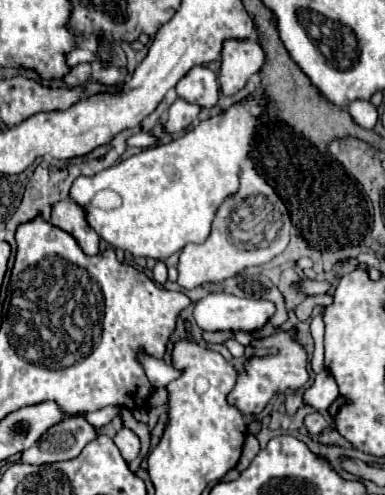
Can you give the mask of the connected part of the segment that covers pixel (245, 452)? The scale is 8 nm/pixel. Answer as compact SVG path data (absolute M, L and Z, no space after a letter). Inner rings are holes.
M248 434L248 436L246 436L246 442L244 442L244 448L242 448L240 462L236 464L236 470L242 472L242 470L252 462L252 458L258 454L258 450L260 450L260 446L258 446L256 436L254 436L254 434Z

